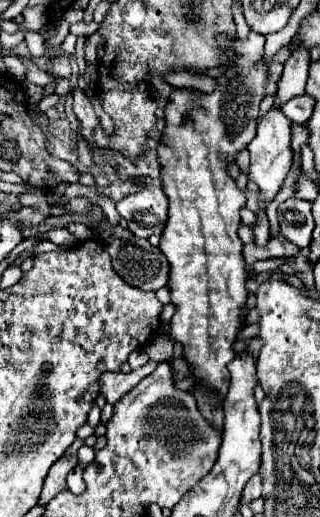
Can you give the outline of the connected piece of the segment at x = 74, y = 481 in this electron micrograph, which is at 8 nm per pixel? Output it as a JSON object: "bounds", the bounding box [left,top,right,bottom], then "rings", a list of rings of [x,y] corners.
{"bounds":[68,466,86,494],"rings":[[[76,466],[70,474],[68,474],[68,490],[72,494],[80,494],[86,490],[86,484],[84,484],[84,478],[82,478],[82,468]]]}

